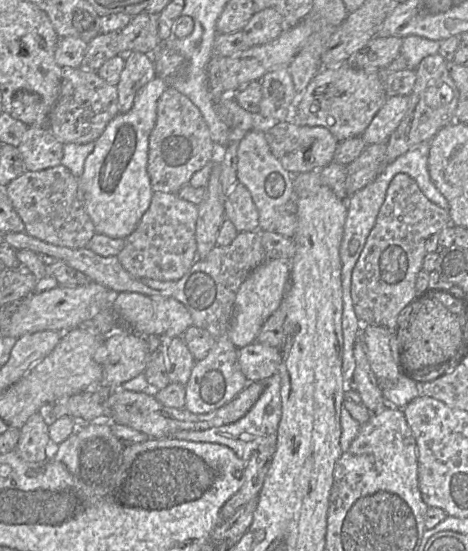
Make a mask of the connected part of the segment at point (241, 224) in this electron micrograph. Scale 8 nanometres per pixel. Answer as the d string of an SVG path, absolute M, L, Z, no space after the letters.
M237 182L225 200L225 217L238 232L259 230L259 214L248 189Z

